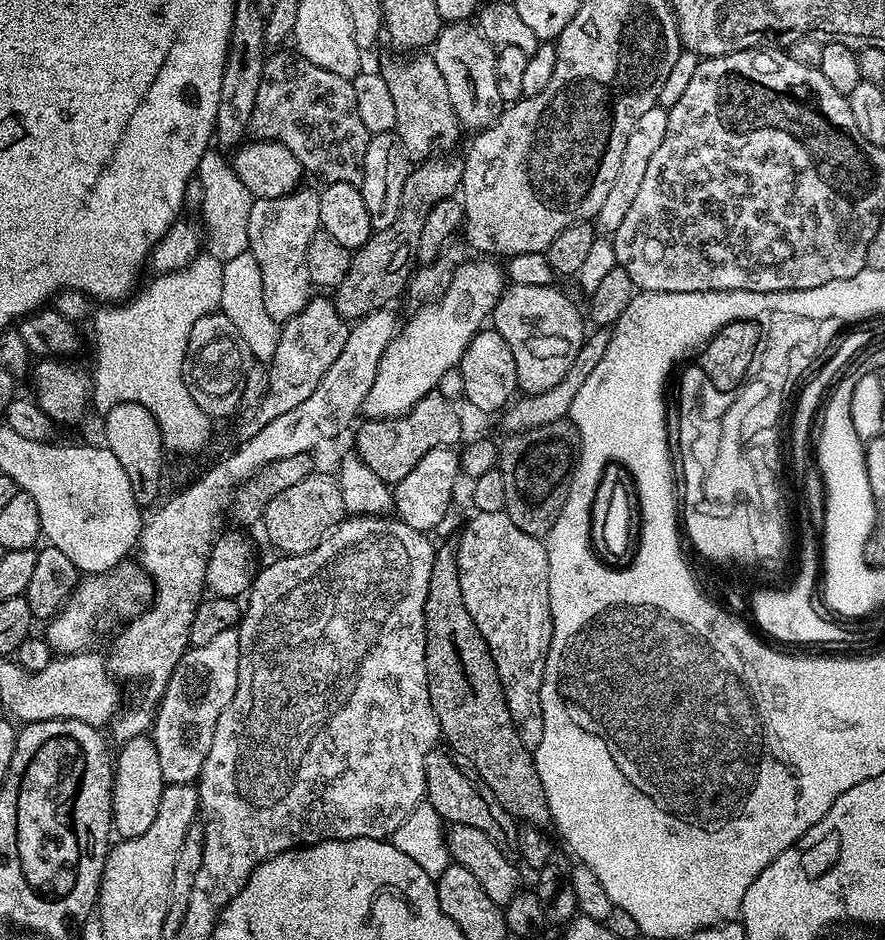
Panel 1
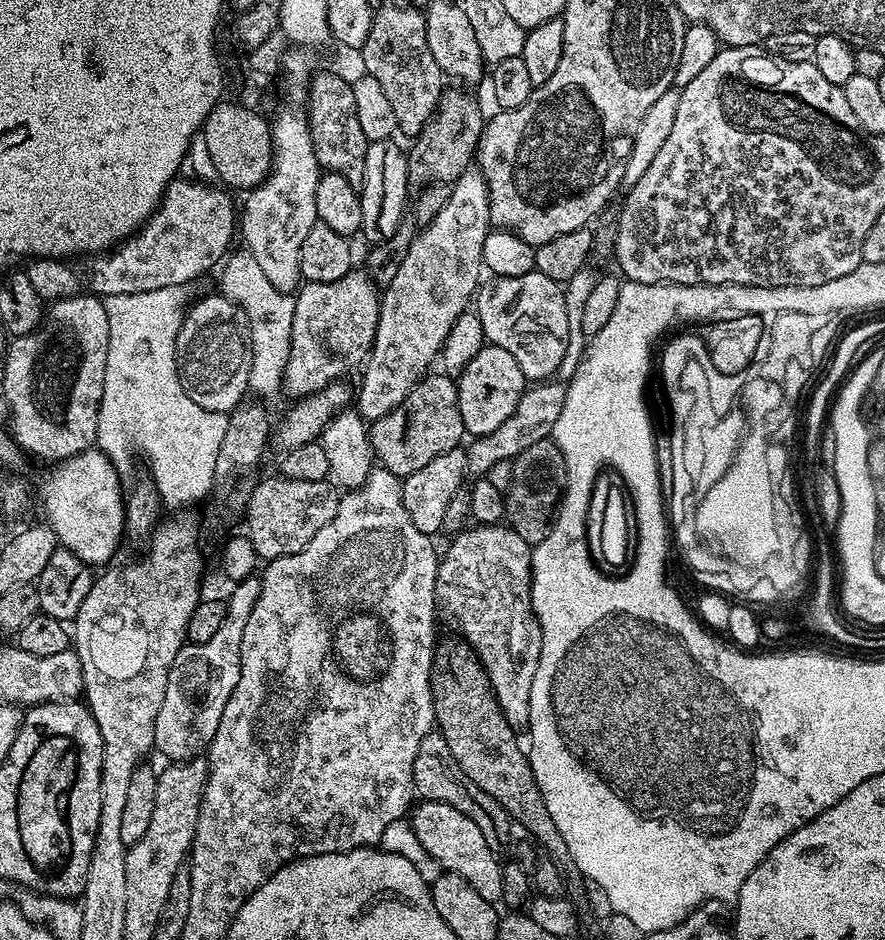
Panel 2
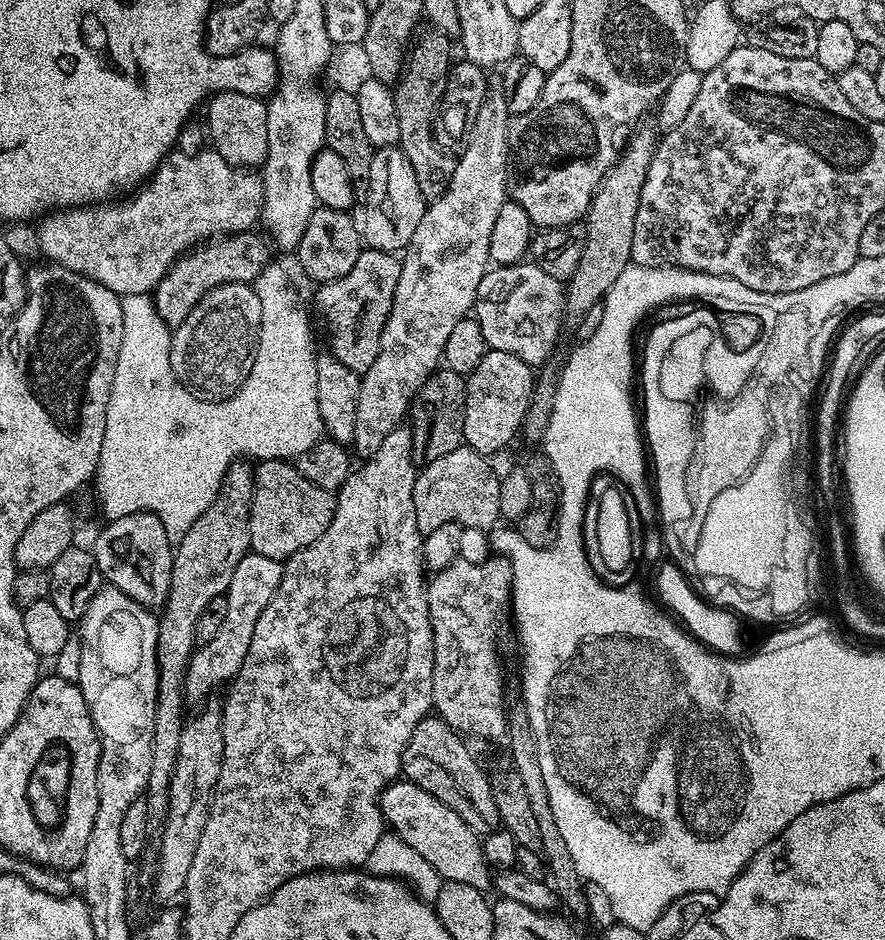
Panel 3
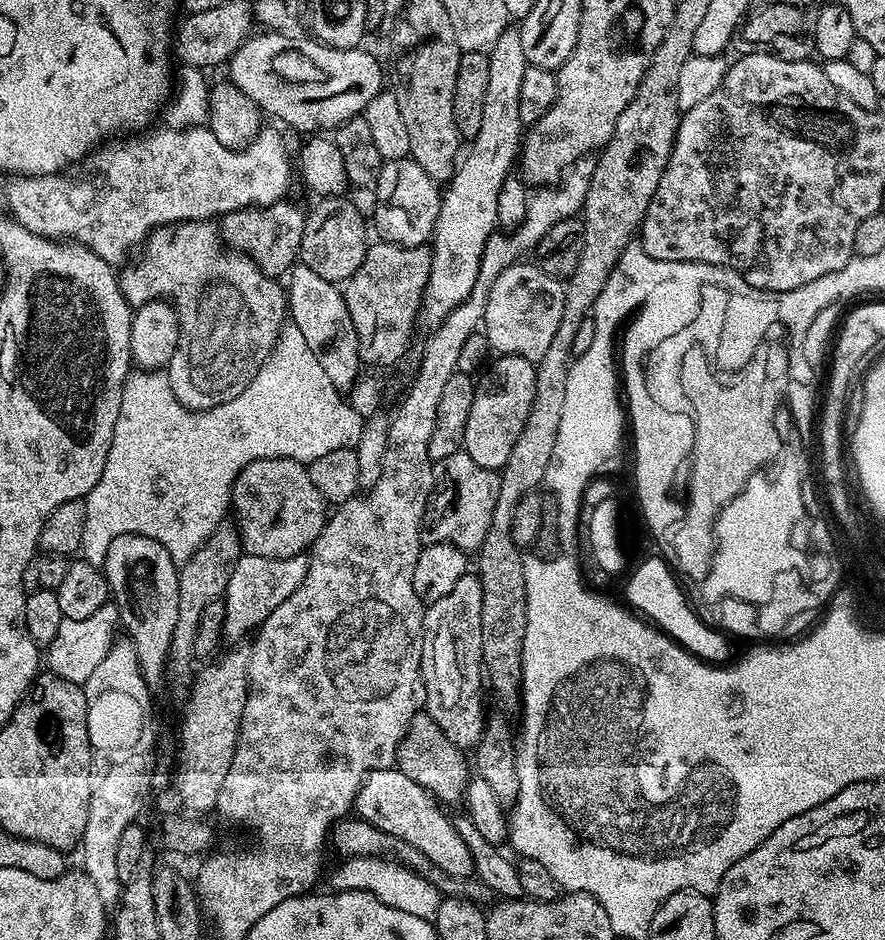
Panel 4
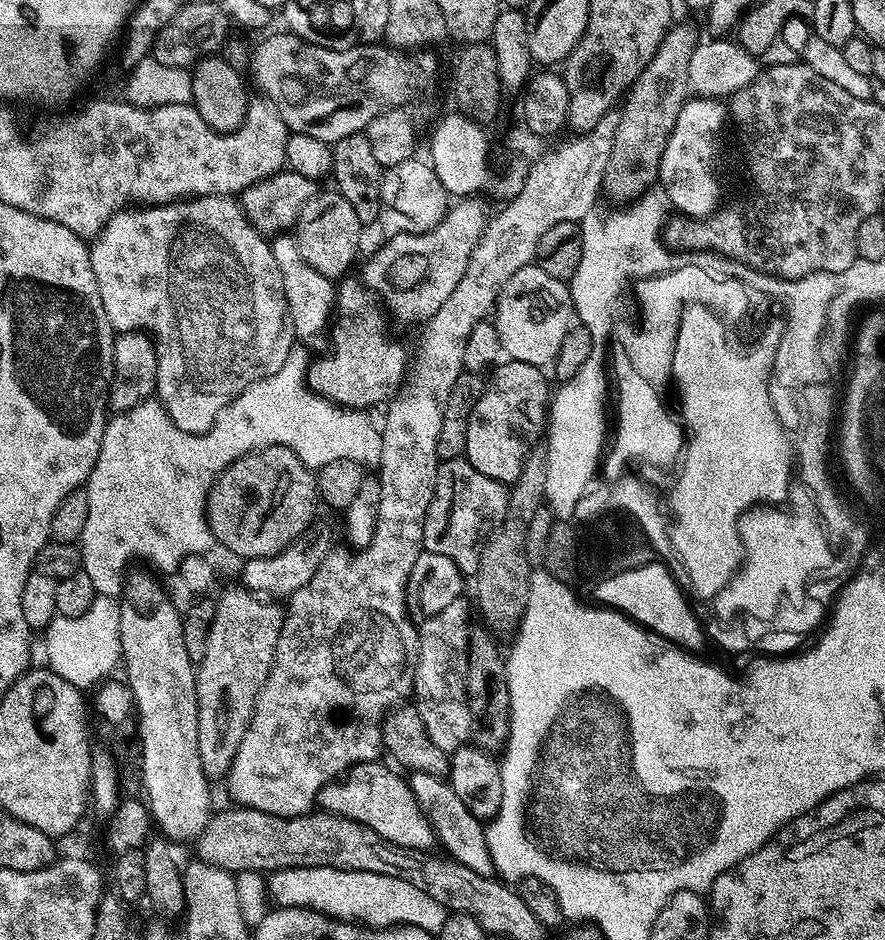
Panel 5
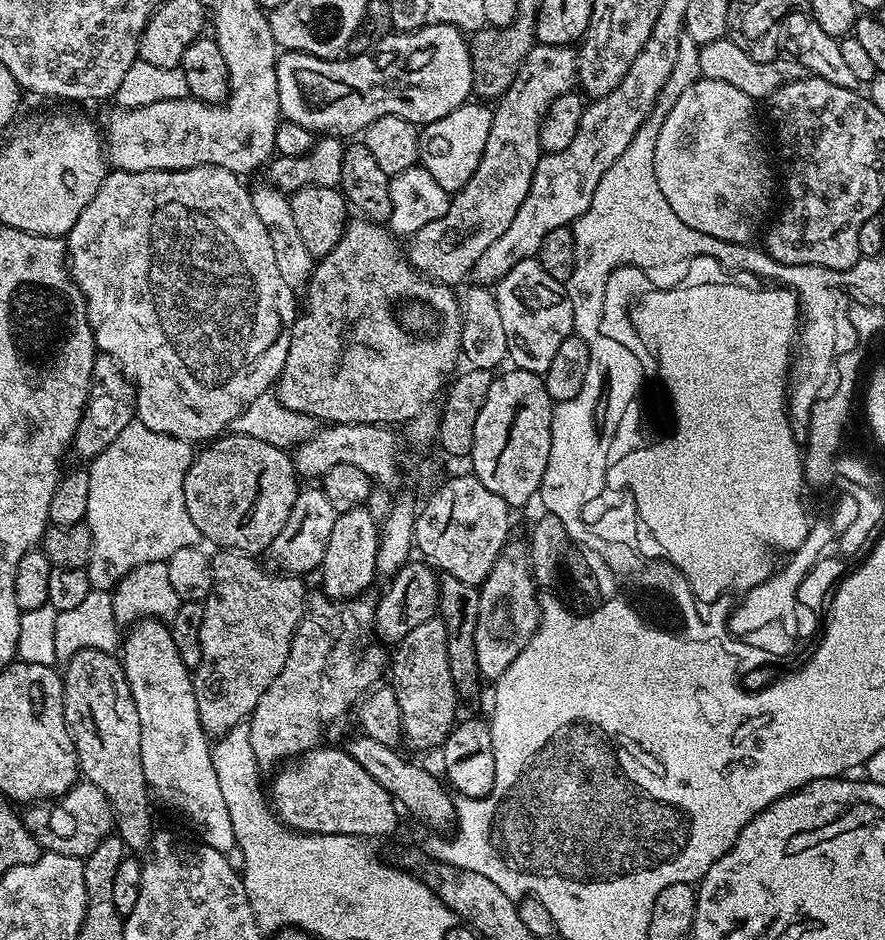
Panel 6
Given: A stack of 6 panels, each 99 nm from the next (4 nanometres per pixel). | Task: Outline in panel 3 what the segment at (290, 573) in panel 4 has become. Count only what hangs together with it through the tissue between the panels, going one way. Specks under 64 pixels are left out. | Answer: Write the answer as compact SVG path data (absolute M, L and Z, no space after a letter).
M250 551L242 558L230 579L226 593L226 618L218 629L218 634L214 634L210 642L199 645L189 660L184 684L184 699L189 705L203 705L207 701L204 699L215 688L223 689L225 685L235 680L248 653L250 638L254 638L254 625L258 623L258 618L262 618L262 610L270 606L282 582L283 573L283 563L274 558L266 558L254 551Z

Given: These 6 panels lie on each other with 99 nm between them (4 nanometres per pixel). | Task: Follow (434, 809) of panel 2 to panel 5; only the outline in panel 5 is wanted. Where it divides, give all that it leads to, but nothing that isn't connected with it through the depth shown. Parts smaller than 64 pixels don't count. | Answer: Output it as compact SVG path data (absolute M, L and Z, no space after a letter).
M384 762L354 764L342 778L320 789L319 807L370 826L374 834L382 834L382 838L386 838L386 842L394 842L394 846L410 846L423 852L435 849L438 841L434 830L418 810L407 779L396 772L391 772Z

